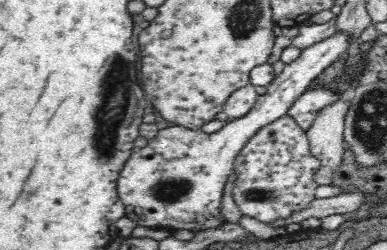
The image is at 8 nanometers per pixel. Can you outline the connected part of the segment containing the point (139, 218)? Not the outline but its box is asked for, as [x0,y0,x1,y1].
[117,32,351,231]

